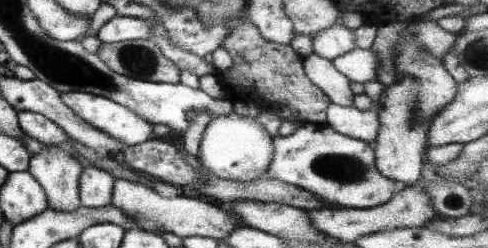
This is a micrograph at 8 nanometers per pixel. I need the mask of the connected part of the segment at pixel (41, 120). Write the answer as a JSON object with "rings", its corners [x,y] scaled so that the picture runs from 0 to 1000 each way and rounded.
{"rings":[[[37,448],[35,480],[41,520],[76,569],[96,585],[143,589],[137,532],[90,464],[64,448]]]}

